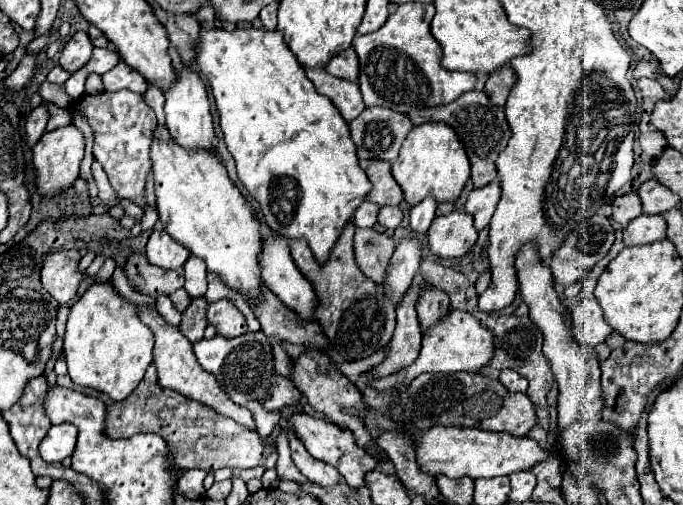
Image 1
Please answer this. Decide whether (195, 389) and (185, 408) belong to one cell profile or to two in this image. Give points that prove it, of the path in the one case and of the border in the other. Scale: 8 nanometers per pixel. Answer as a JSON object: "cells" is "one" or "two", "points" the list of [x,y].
{"cells":"two","points":[[157,377],[161,387],[172,389],[189,399],[202,403],[204,406],[212,407],[212,410],[226,416]]}

